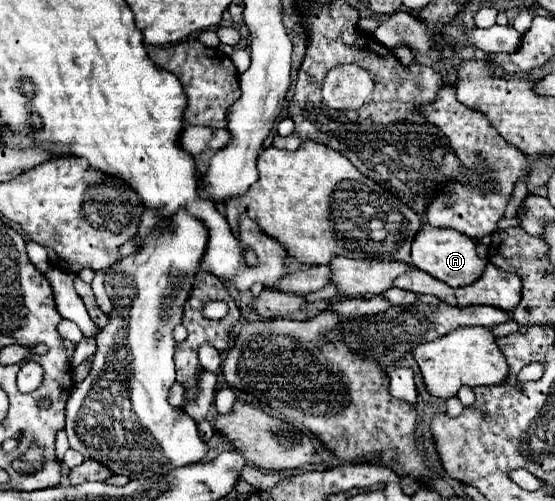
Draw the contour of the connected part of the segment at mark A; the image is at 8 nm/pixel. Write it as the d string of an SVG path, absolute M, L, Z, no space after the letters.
M423 224L421 232L417 234L415 242L413 242L413 248L411 248L411 264L427 274L431 274L433 278L449 284L451 288L459 288L459 286L469 286L473 284L475 280L481 278L485 266L487 266L487 260L479 258L477 256L477 244L455 232L455 230L449 230L449 228L433 228L429 224Z

